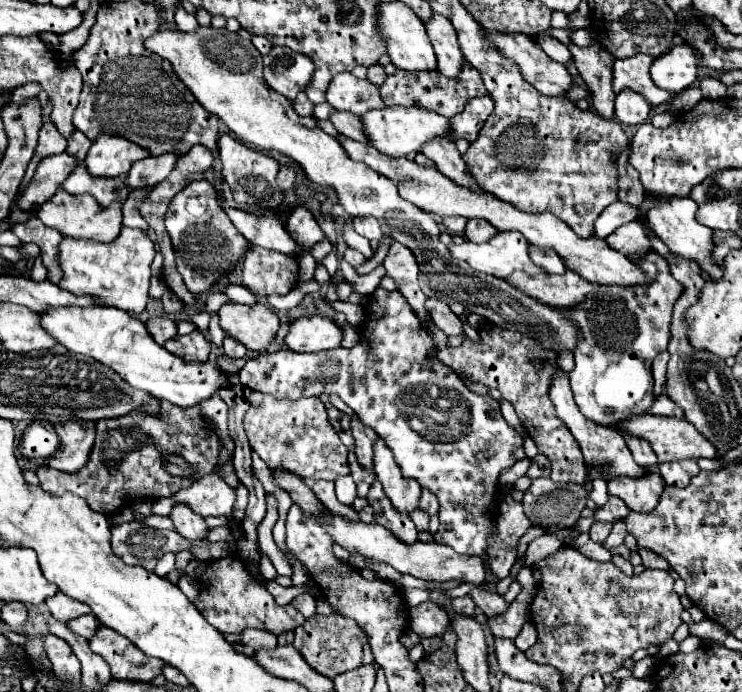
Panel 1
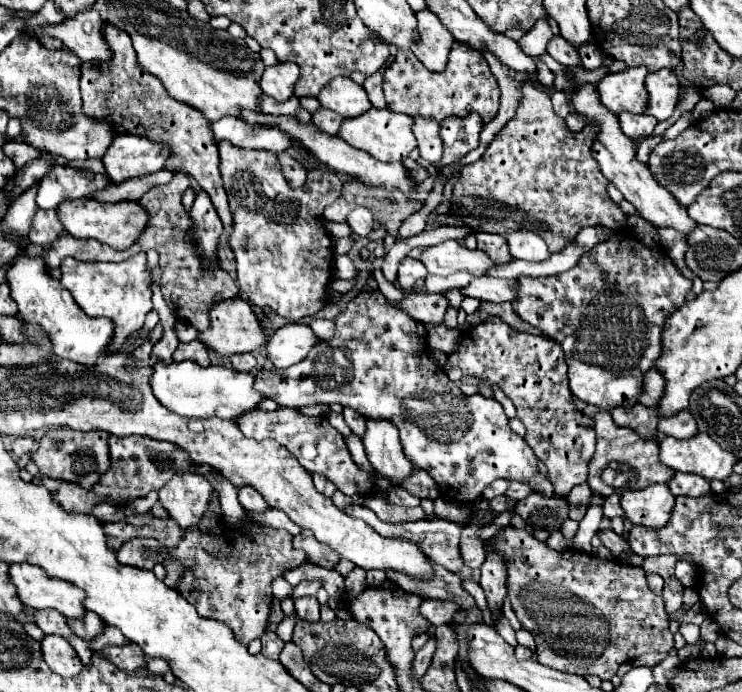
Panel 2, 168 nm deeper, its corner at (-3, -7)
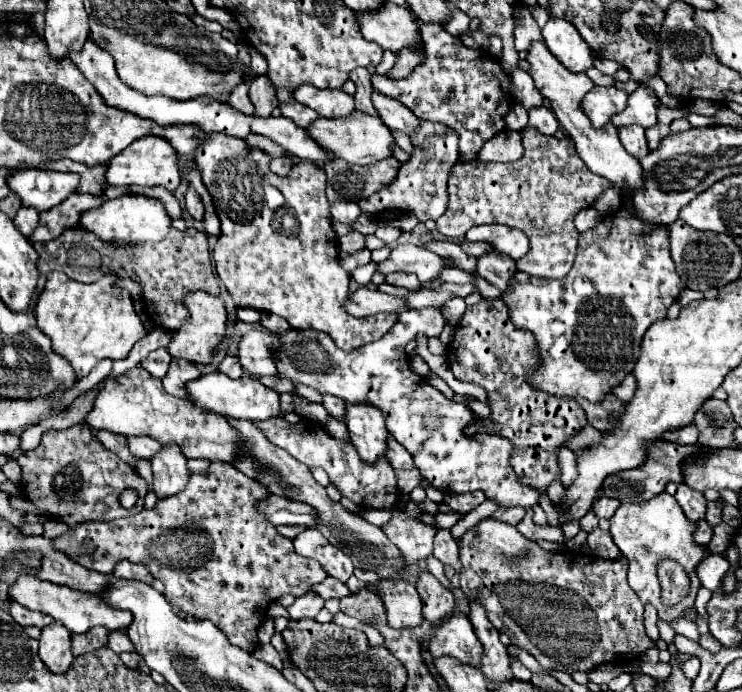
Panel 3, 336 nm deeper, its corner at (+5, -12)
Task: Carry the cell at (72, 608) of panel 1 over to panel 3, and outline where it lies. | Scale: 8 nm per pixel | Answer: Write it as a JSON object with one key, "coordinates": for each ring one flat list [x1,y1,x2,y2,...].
{"coordinates":[[101,626,91,628,85,634,73,634,73,656,81,656,85,652,91,652,91,650,105,646,107,636,109,636,109,632]]}

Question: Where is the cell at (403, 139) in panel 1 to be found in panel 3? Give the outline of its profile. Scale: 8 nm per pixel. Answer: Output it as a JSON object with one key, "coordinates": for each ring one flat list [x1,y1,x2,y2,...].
{"coordinates":[[353,110,345,118,317,118,307,128,307,134,321,148,333,152,335,158,347,160,349,164,367,166,367,164,375,164,375,162,391,156,391,144,393,144,391,130,379,120,379,116,369,116,365,112,359,112,359,110]]}

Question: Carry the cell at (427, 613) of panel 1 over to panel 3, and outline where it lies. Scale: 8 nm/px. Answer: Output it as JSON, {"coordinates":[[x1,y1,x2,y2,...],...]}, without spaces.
{"coordinates":[[421,572,417,580,417,590,423,600,423,618,431,624,439,624,453,612,455,600,451,590,447,590,433,574]]}

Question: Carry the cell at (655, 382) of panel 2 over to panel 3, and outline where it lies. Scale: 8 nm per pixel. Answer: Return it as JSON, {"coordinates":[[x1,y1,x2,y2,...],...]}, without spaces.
{"coordinates":[[627,374,625,380,611,390,611,394,615,394,615,396,617,396,619,400,623,400,623,402,627,402,627,400,633,396,633,392,635,392,635,378,633,378,631,374]]}

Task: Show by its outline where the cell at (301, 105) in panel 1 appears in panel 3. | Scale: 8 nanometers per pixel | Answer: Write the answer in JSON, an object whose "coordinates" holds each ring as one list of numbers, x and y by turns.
{"coordinates":[[237,84,237,88,233,88,227,104,231,104,233,108,237,108,243,114,253,114,253,104,249,102,249,96,247,96,247,84]]}

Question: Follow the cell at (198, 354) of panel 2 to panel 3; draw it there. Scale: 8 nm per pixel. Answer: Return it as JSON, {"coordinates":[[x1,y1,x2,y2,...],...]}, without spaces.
{"coordinates":[[173,358,167,376,163,378,163,388,165,392,169,392,171,396,177,398,185,398,185,384,189,380,197,380,201,376,199,368,187,360,181,358]]}

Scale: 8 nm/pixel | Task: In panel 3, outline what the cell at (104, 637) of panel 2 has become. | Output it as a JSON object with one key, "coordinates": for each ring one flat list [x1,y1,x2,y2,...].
{"coordinates":[[111,632,107,646,109,646,115,654,121,654,121,652,135,652,133,642,131,642,129,636,123,634,123,632]]}

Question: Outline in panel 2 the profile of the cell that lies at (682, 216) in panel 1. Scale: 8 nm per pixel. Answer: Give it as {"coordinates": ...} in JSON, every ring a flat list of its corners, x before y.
{"coordinates":[[585,83,581,85,575,95,571,97,571,103,575,107,577,113,581,115,587,115,591,117,593,123,599,125,599,135,593,143,593,157,597,159,599,167,601,167,601,173,617,185,617,189,623,193,623,197,639,211,639,215,649,221,655,229,675,229,679,233,685,233,687,237,693,233,693,227,697,227,697,223,693,223,693,219,689,219,689,213,687,213,687,207,681,207,677,203,677,199,673,199,673,195,661,187,651,171,647,169,647,165,639,163,635,159,635,143,633,139,625,137,625,133,621,131,619,127,619,121,617,121,617,115,613,115,611,111,605,111,605,107,601,107,601,101,599,101,599,95,597,95,597,87,591,85,591,83]]}

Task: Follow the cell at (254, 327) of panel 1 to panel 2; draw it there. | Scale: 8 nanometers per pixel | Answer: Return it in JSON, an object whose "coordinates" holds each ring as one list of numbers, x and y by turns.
{"coordinates":[[229,299,211,309,211,327,203,333,199,333,199,341,209,345,217,351,219,357,229,357,235,353,251,353,267,343,269,335,265,331,265,325,255,315,253,307,245,299]]}

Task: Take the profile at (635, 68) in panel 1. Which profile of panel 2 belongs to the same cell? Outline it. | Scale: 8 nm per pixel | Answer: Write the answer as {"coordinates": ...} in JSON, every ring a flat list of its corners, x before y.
{"coordinates":[[629,67,621,73,609,73,597,83,601,103,615,115,623,109,631,113,645,113,649,107,649,93,645,91,647,67]]}

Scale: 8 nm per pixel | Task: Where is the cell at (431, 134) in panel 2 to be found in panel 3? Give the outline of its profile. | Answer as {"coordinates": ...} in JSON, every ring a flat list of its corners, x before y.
{"coordinates":[[373,90,373,94,371,94,371,102,373,102,375,110,379,112,381,120,385,122,385,126,391,130,403,130,407,134,413,134,421,124,421,120,417,116,413,116,413,112,409,108,405,108,399,100,393,100,377,90]]}

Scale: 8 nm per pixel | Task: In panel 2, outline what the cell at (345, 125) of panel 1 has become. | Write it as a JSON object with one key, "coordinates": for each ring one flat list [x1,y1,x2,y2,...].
{"coordinates":[[319,109,317,113,313,113,313,125,317,125,321,131,329,135,337,135,337,131,341,129,341,123,343,123,343,117,329,109]]}

